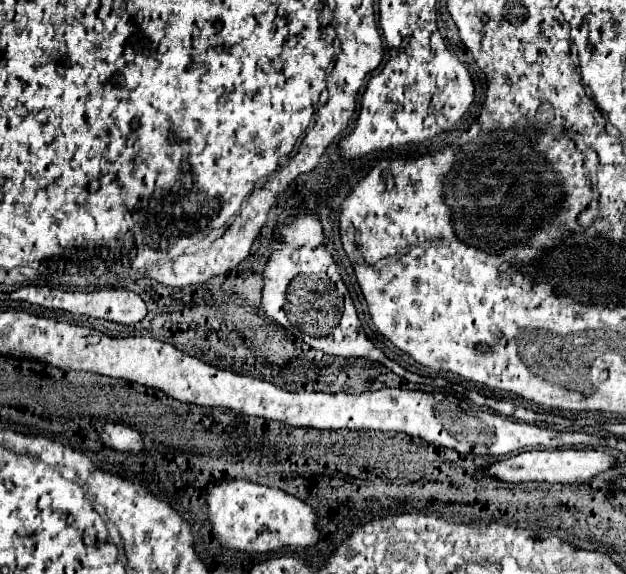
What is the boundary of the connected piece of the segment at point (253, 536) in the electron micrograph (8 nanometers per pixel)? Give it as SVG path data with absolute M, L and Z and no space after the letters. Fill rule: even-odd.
M222 481L208 495L208 511L214 533L220 543L230 549L266 553L280 547L306 547L318 541L316 511L280 489L258 485L252 481Z

